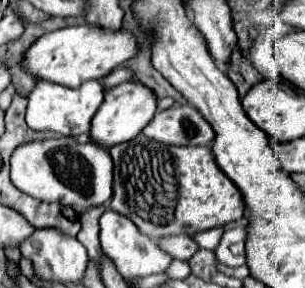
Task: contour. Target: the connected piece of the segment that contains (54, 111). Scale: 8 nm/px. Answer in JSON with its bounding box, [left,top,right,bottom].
[26,82,102,136]

